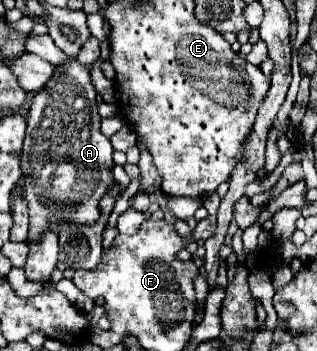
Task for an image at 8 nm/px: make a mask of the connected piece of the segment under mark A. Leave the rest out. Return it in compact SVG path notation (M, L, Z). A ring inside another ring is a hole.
M78 61L56 67L52 79L32 99L24 149L20 155L30 211L26 245L36 245L44 231L60 233L60 227L68 227L68 223L96 223L96 219L100 219L98 203L112 191L114 183L112 153L114 147L110 139L100 131L90 67L84 67Z

